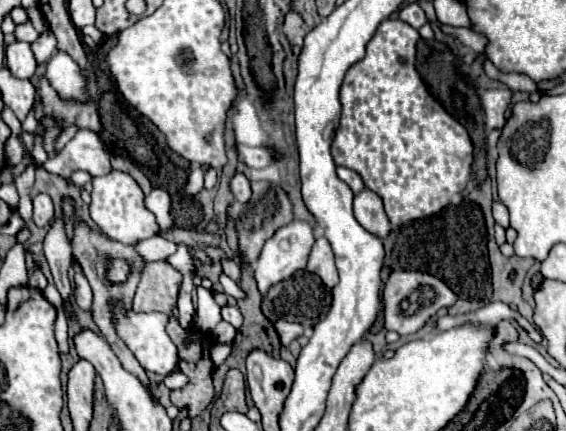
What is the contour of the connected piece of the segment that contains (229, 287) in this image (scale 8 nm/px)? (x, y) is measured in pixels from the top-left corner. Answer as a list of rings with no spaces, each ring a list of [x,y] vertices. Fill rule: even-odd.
[[[221,274],[219,280],[222,284],[225,294],[232,296],[235,299],[244,298],[246,296],[241,287],[231,280],[231,278],[229,278],[226,274]]]

